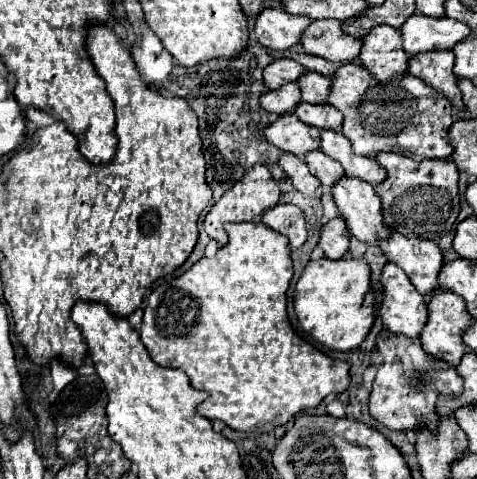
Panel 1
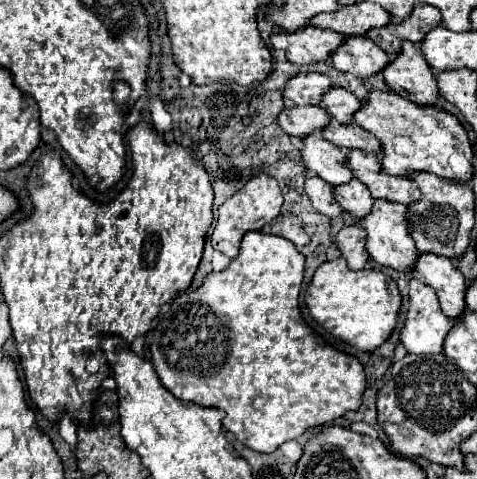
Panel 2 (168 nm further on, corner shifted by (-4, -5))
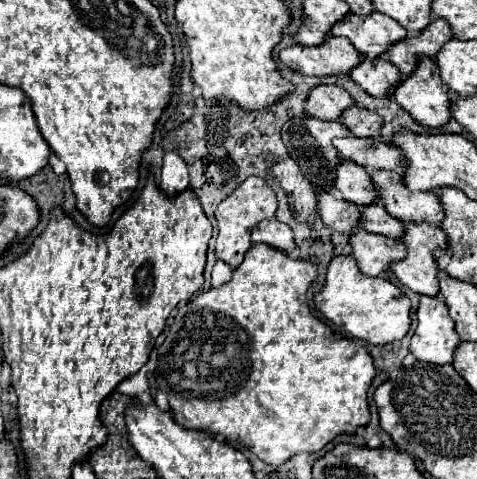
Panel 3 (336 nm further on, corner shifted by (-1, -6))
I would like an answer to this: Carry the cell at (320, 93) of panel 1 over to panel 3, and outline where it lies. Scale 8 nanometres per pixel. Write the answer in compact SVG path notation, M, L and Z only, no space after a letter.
M352 104L350 108L346 108L346 112L342 112L340 122L354 134L354 136L376 136L380 126L382 126L382 118L366 108L360 108L358 104Z

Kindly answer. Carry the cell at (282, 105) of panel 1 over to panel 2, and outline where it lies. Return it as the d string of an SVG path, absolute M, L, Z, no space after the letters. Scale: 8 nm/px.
M309 105L309 107L289 107L279 115L281 129L291 137L305 139L315 131L323 131L331 125L329 113L323 107Z

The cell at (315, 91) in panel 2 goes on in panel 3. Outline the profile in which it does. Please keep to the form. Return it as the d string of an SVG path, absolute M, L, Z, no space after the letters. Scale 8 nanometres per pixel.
M320 84L314 86L304 102L306 114L320 118L320 120L338 120L342 110L354 104L350 94L334 84Z

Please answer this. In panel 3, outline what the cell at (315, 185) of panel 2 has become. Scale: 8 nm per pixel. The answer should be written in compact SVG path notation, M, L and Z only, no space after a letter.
M322 192L318 196L318 214L326 226L338 232L346 232L346 234L352 234L360 216L356 204L338 200L328 192Z

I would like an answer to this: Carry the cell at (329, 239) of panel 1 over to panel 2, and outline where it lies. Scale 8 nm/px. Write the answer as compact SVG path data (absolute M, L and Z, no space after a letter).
M343 227L339 233L337 233L337 247L341 249L343 257L347 259L347 265L349 269L353 271L359 271L359 269L365 269L367 261L369 261L369 253L365 249L365 229L363 227Z

